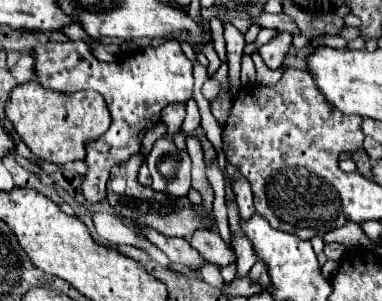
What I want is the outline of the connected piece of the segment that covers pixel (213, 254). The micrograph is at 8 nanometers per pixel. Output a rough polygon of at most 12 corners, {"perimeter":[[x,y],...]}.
{"perimeter":[[195,231],[189,243],[213,265],[237,261],[217,231]]}

